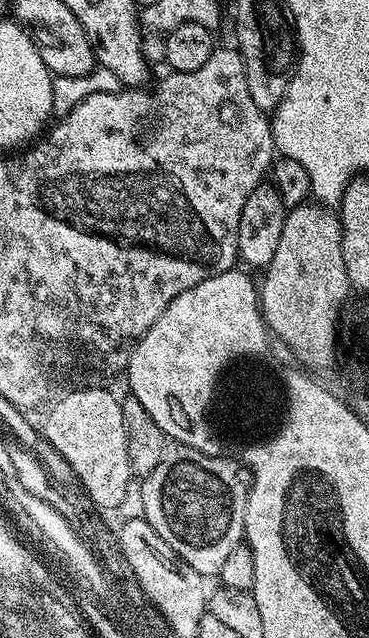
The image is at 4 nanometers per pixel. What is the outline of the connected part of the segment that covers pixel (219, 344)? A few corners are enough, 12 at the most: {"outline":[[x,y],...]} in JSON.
{"outline":[[245,271],[184,290],[129,353],[129,395],[191,443],[218,364],[268,343]]}

